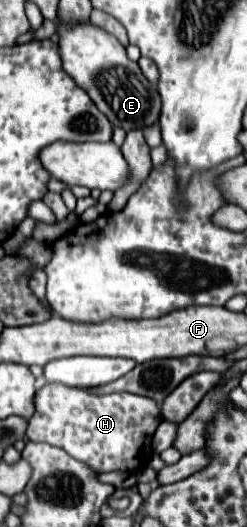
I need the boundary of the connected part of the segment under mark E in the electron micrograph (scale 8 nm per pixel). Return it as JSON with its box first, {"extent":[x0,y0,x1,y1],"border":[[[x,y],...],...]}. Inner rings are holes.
{"extent":[58,20,160,130],"border":[[[58,20],[58,52],[62,58],[64,72],[88,92],[98,110],[124,130],[144,128],[158,122],[160,116],[160,94],[142,74],[140,66],[126,56],[124,46],[114,36],[108,36],[102,28],[88,24],[60,24]],[[122,66],[122,68],[120,68]]]}

